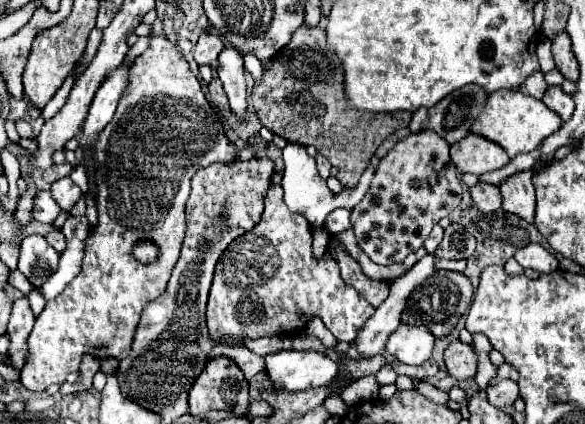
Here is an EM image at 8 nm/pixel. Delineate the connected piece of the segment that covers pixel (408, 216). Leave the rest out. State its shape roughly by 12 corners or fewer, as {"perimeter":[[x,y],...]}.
{"perimeter":[[411,133],[351,209],[359,247],[401,263],[461,203],[449,143]]}

